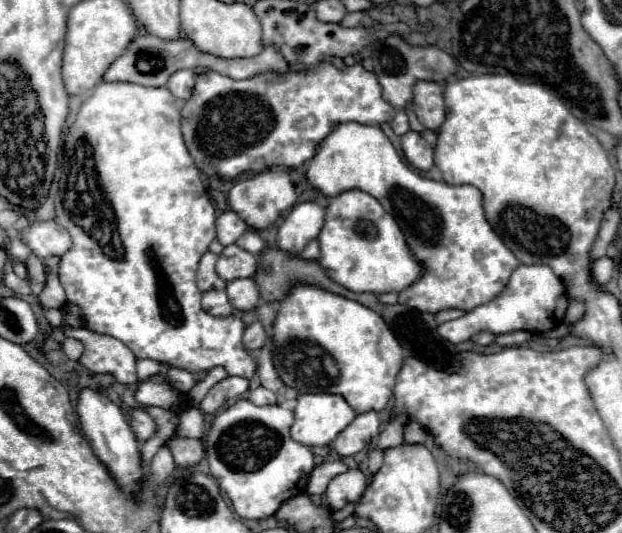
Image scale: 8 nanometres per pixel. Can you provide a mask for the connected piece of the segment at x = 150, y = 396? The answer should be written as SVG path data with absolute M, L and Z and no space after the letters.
M140 382L134 398L142 406L160 406L160 408L174 408L174 388L170 384L154 384L154 382Z

